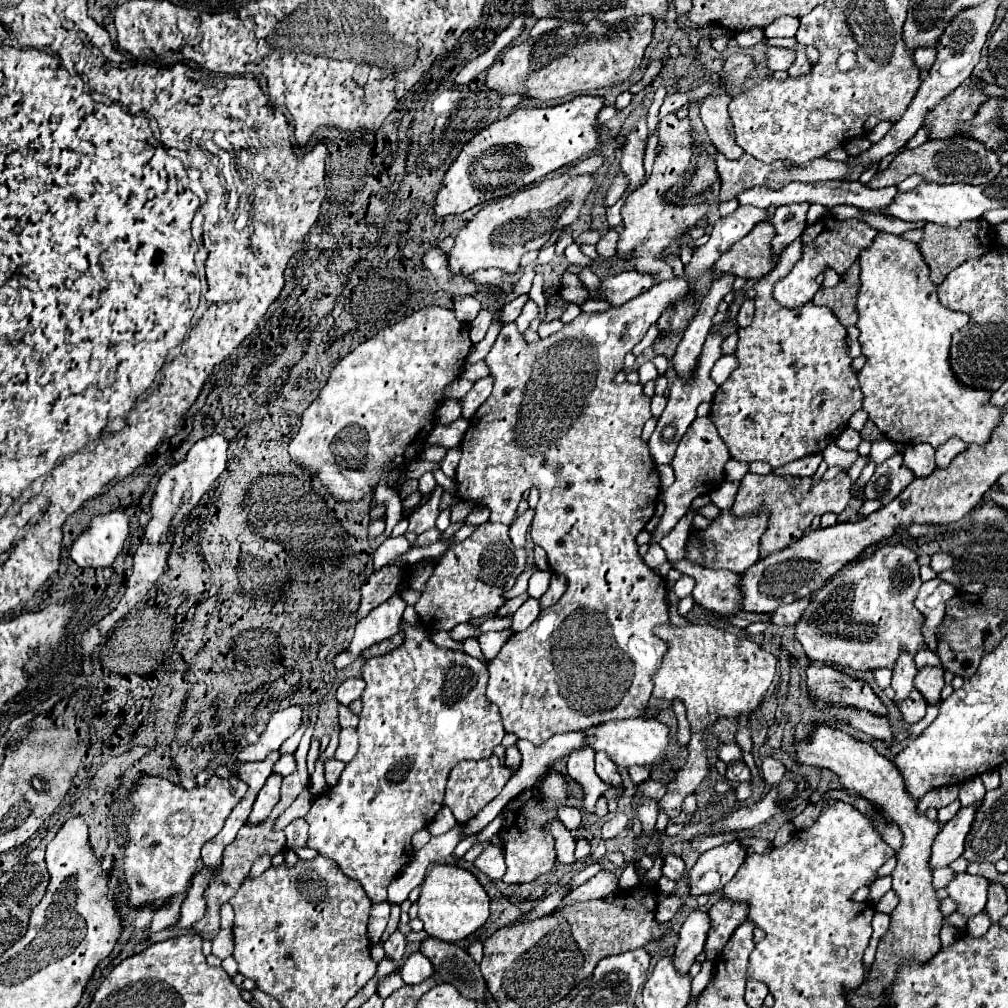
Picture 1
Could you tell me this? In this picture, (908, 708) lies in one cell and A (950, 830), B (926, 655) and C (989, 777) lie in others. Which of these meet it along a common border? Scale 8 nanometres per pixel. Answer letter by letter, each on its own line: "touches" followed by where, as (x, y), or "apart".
A: apart
B: apart
C: apart

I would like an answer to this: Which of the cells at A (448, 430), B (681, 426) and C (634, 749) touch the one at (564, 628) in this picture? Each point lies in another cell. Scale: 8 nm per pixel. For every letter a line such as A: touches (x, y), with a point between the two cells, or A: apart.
A: touches (464, 433)
B: touches (649, 453)
C: touches (613, 719)

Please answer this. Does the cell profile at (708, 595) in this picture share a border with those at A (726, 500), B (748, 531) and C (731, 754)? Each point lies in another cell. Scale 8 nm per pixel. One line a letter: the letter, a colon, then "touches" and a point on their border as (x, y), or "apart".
A: apart
B: touches (720, 569)
C: apart

